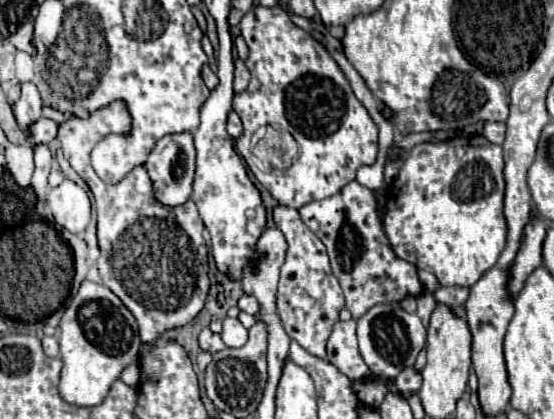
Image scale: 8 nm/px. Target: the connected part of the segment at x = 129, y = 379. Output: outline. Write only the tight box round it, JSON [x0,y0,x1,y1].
[122,361,142,387]

